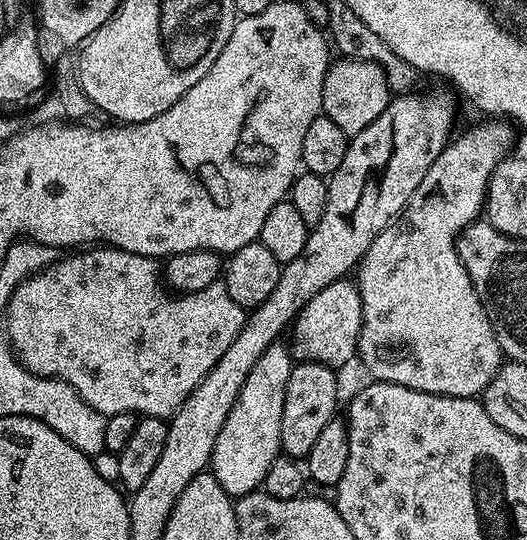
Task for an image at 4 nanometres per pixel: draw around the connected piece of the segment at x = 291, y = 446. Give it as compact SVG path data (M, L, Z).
M303 360L294 363L291 378L287 378L287 394L283 398L281 423L281 452L286 456L303 458L315 446L323 426L337 415L337 376L325 364Z

